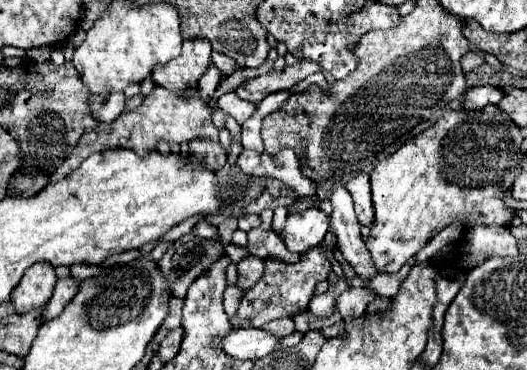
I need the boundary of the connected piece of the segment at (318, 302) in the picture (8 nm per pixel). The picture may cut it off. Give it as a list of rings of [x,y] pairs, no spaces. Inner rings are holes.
[[[327,290],[325,294],[317,294],[311,298],[309,308],[307,308],[313,316],[321,316],[321,318],[329,318],[335,310],[335,292]]]

